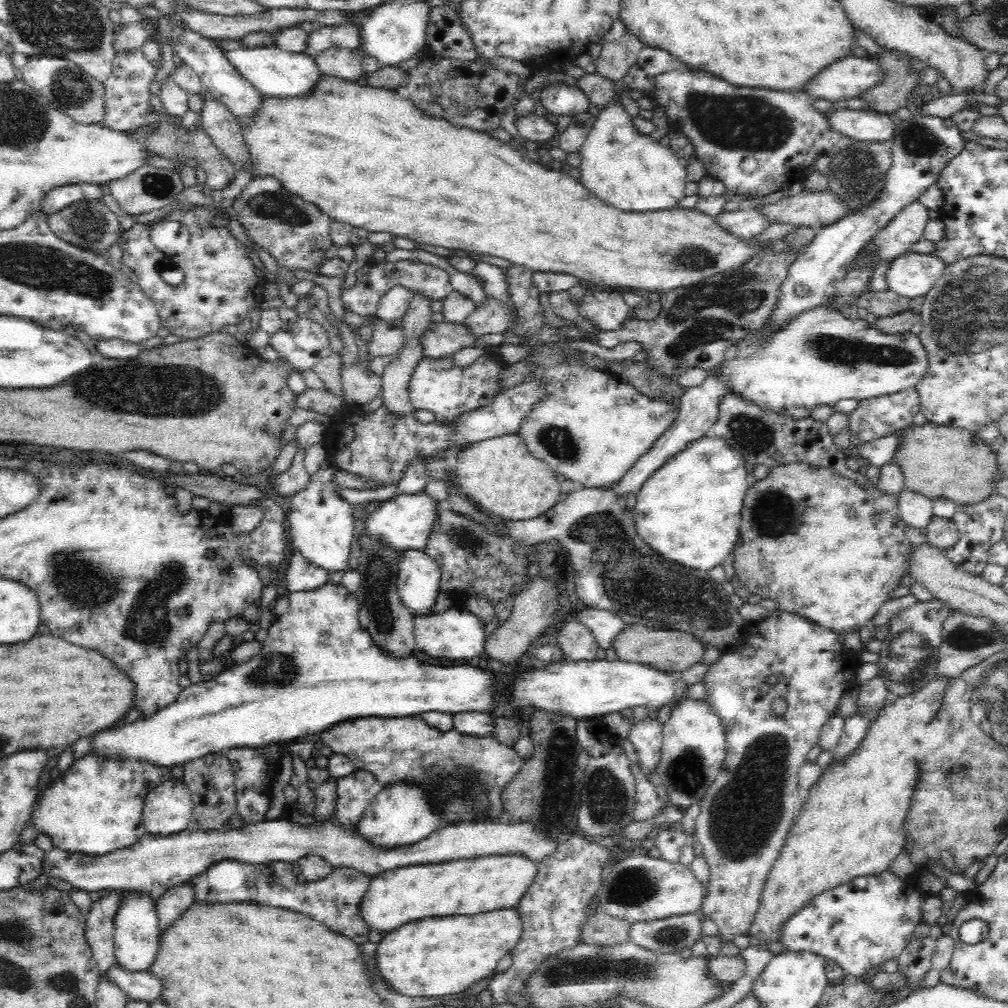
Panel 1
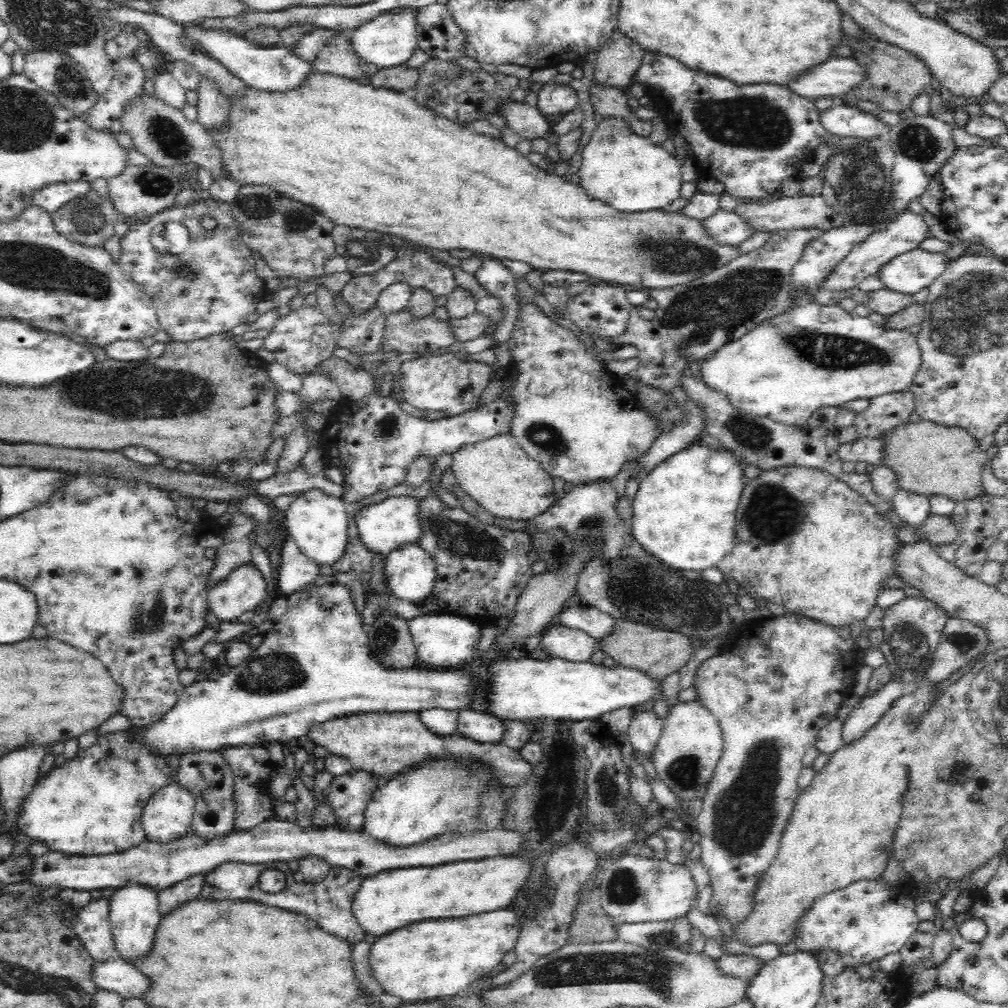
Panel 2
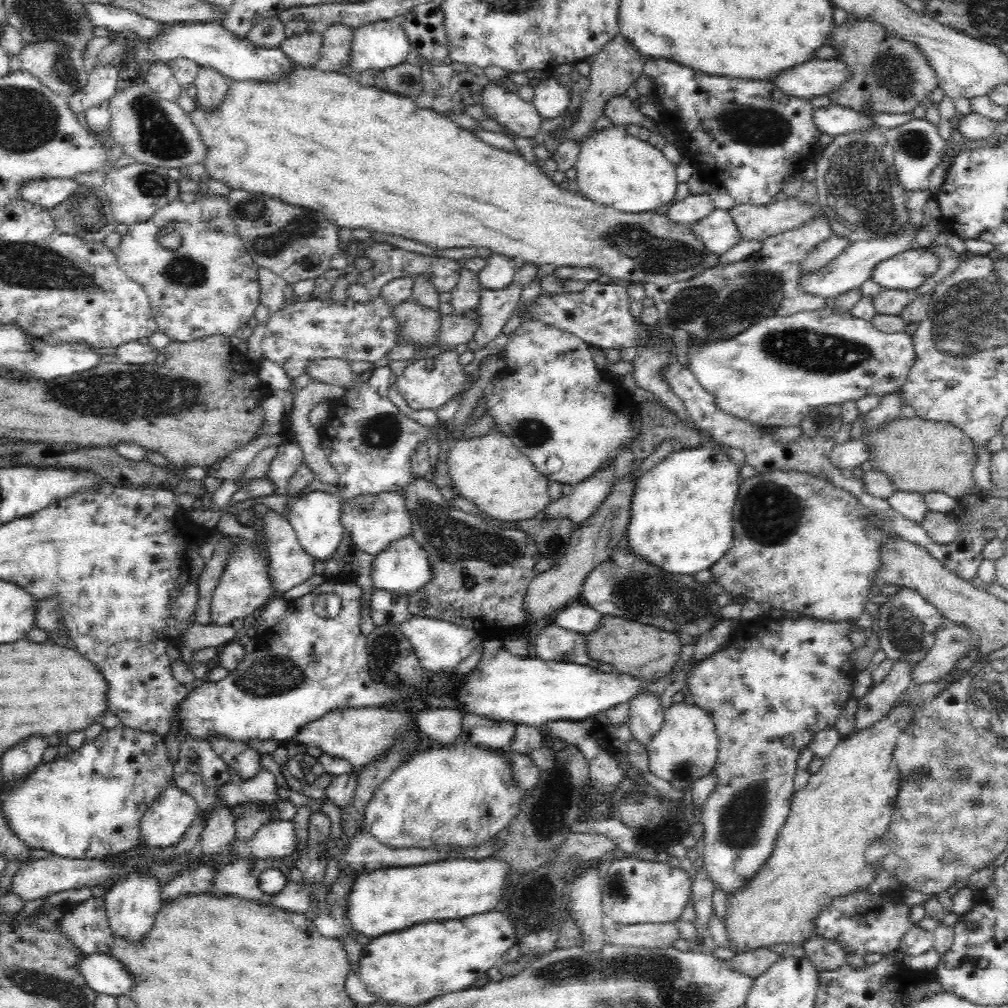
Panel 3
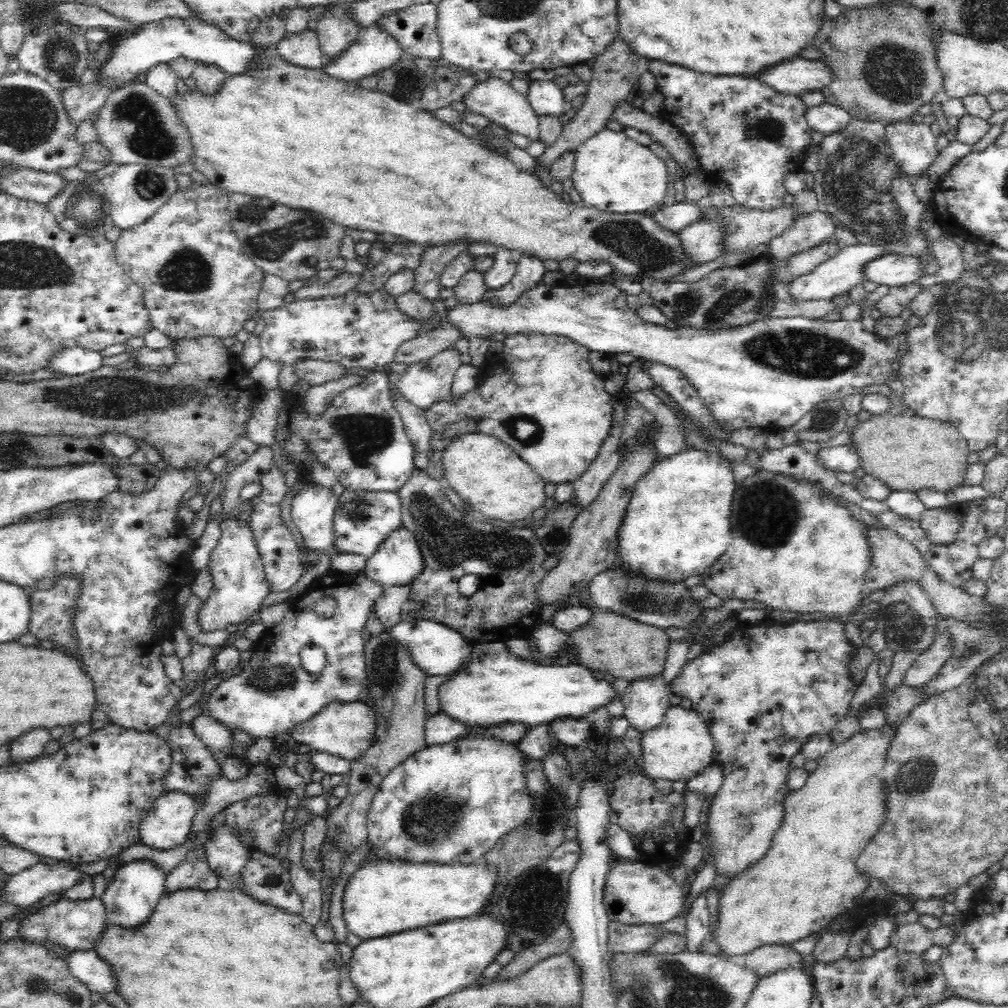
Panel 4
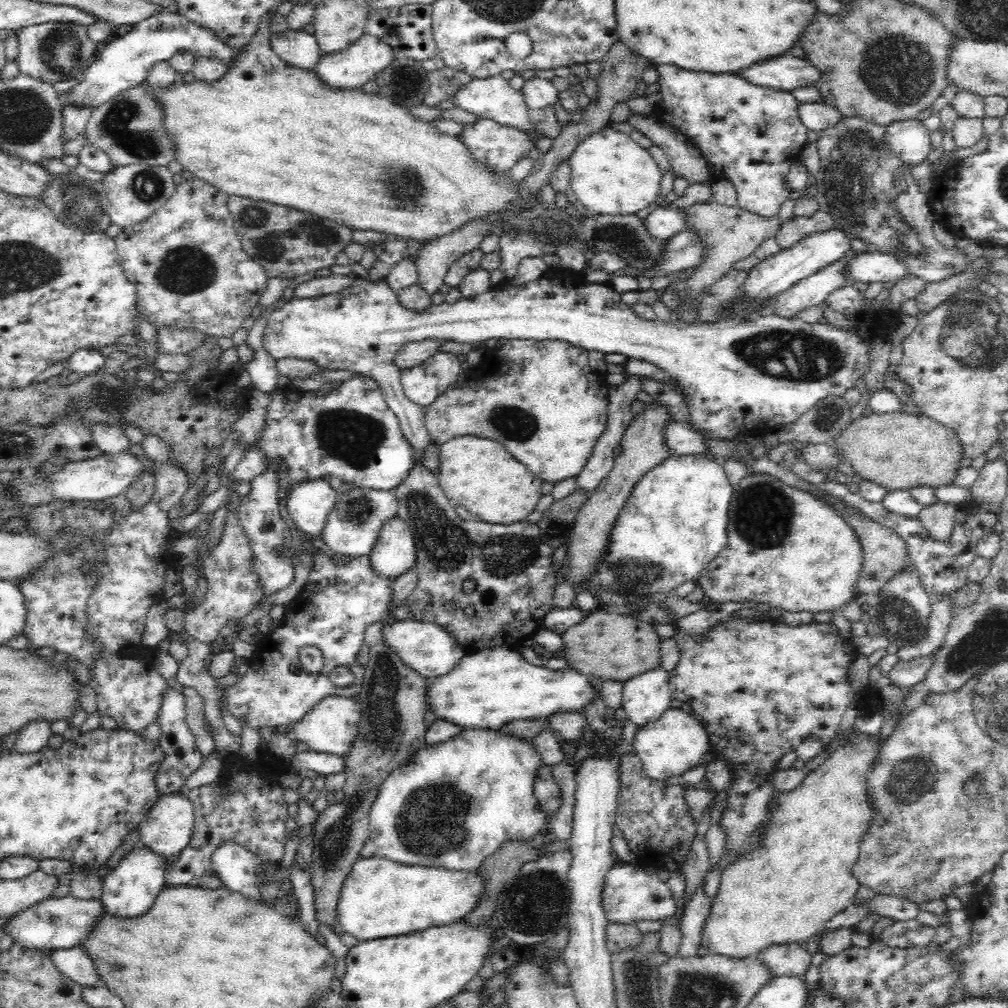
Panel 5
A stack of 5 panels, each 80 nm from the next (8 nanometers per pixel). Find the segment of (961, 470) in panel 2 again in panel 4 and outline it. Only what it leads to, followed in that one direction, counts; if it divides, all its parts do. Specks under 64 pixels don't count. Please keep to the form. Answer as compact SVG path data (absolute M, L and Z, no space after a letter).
M886 413L871 416L859 423L852 431L850 444L854 444L860 453L860 467L864 472L882 479L892 491L908 490L918 492L924 488L950 494L958 486L966 484L966 468L968 468L968 442L962 434L949 422L930 420L921 416L906 413Z

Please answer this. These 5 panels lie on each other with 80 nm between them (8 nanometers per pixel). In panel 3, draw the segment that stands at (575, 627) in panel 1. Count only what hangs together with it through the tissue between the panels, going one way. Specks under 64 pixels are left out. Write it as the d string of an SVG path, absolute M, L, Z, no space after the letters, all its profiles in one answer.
M551 624L537 633L535 643L538 658L575 662L581 665L589 664L588 642L582 633L572 632Z

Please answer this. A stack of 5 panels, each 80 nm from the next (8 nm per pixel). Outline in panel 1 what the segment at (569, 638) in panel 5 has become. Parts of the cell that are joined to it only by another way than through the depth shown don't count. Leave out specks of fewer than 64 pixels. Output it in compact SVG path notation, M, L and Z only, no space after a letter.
M626 624L624 631L613 640L617 658L633 663L646 663L660 670L682 672L702 662L707 652L705 644L693 634L681 630L662 630L652 627Z

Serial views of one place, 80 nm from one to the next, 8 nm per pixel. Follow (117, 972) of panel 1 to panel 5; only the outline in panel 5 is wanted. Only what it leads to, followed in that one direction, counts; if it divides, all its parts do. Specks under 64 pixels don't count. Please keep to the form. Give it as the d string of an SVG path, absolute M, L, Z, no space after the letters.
M76 946L68 950L54 949L52 959L56 962L56 967L79 986L84 988L105 987L105 981L96 969L94 959L90 957L84 946Z

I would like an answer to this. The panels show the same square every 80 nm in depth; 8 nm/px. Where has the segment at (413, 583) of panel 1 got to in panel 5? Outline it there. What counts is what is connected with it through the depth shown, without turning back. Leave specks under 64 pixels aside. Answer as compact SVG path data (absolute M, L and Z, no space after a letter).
M398 517L384 524L369 554L372 572L385 580L398 580L416 568L416 544L410 527Z

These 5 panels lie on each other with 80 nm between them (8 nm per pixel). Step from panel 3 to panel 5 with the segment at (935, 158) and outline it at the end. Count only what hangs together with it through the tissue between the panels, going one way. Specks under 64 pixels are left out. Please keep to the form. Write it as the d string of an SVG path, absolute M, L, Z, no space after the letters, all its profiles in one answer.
M915 118L887 124L885 141L894 156L910 168L924 163L932 150L930 131Z

